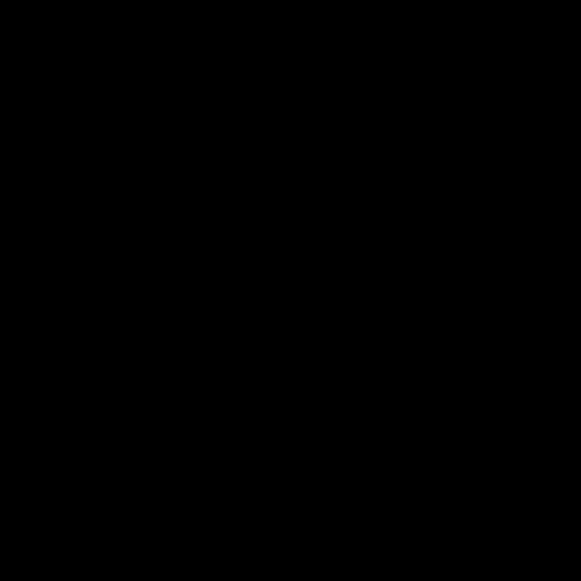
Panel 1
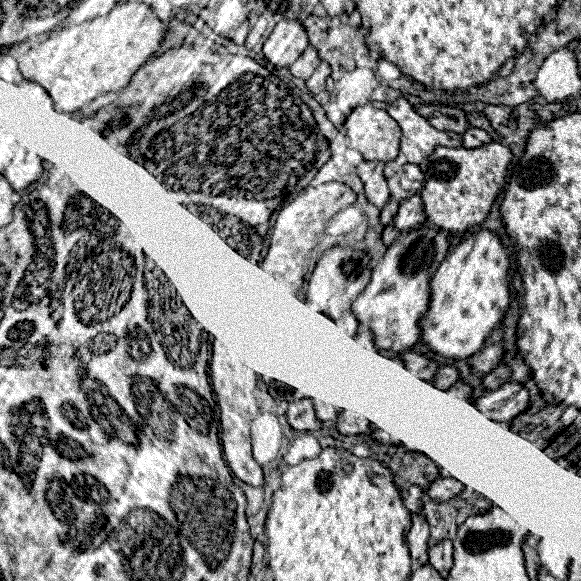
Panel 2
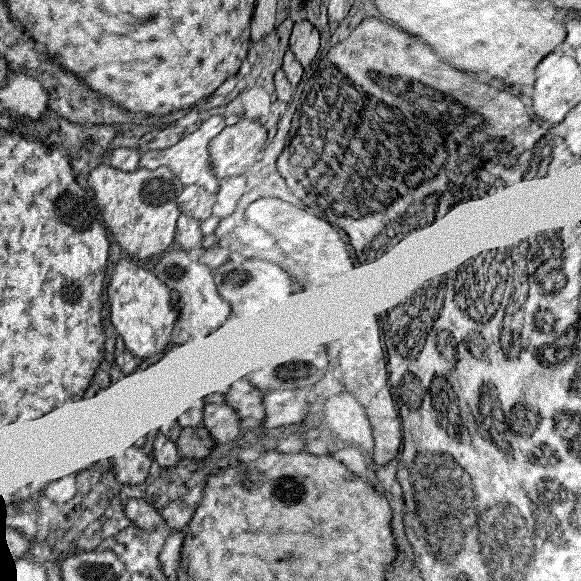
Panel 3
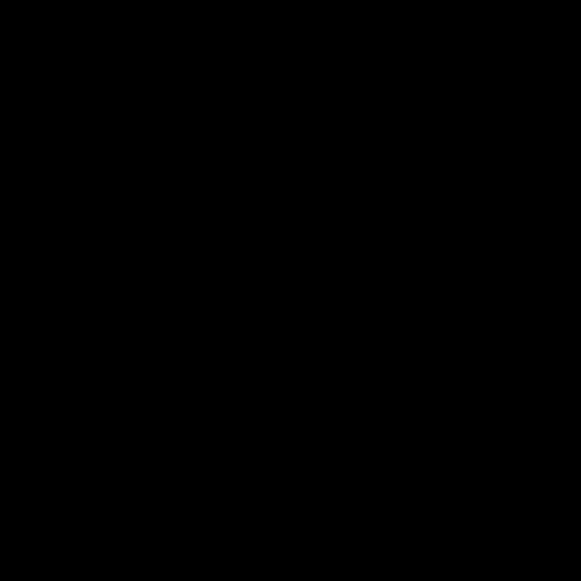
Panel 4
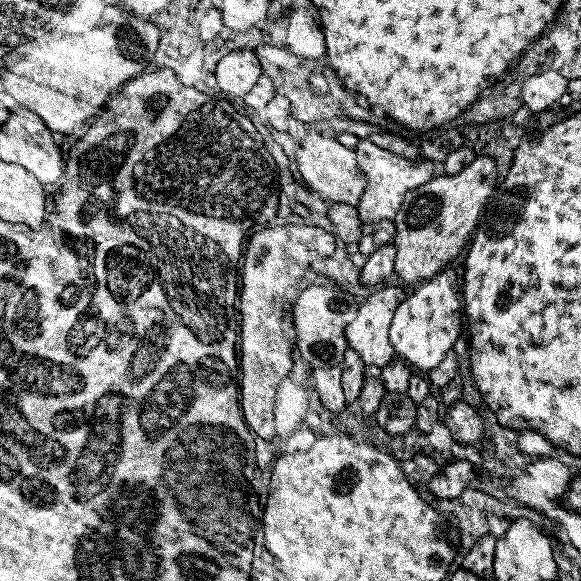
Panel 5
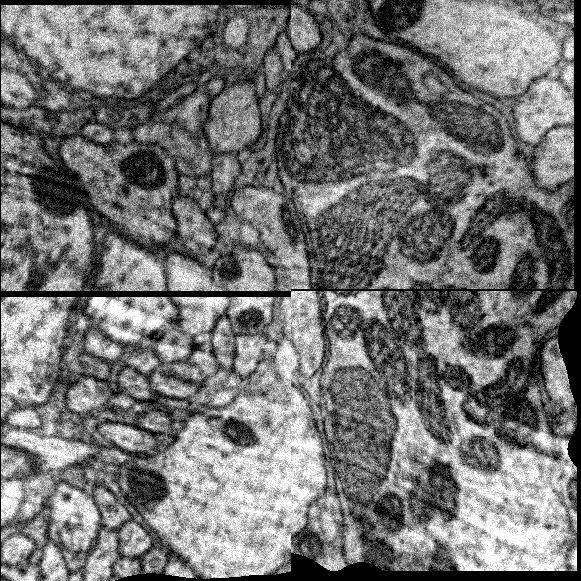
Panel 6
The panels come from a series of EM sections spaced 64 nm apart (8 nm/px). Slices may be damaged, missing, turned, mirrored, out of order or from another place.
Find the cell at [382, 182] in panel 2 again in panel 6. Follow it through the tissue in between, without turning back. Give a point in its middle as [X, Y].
[224, 169]

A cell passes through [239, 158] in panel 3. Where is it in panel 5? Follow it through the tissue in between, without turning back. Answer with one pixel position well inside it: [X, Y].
[330, 170]

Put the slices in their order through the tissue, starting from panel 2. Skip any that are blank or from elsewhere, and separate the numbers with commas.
2, 3, 5, 6

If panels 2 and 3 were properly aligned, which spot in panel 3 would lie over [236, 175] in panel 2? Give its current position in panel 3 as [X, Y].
[364, 188]

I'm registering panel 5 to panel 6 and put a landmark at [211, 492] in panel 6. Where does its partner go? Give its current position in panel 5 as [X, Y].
[377, 548]

